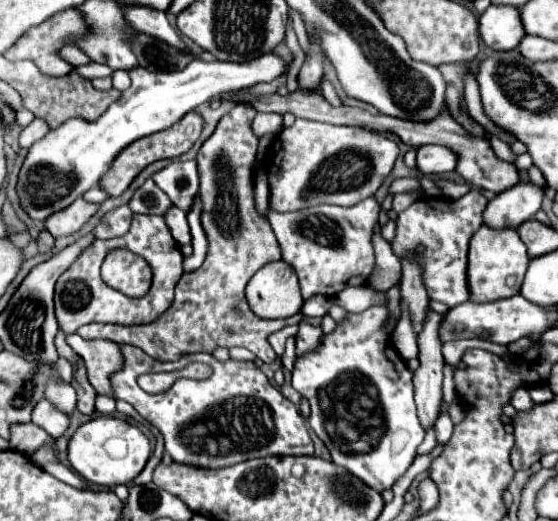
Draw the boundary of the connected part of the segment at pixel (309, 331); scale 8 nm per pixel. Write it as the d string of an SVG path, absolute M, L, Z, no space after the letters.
M301 322L299 334L297 334L297 358L315 350L321 344L321 336L323 336L323 332L319 326L311 326L307 322Z

